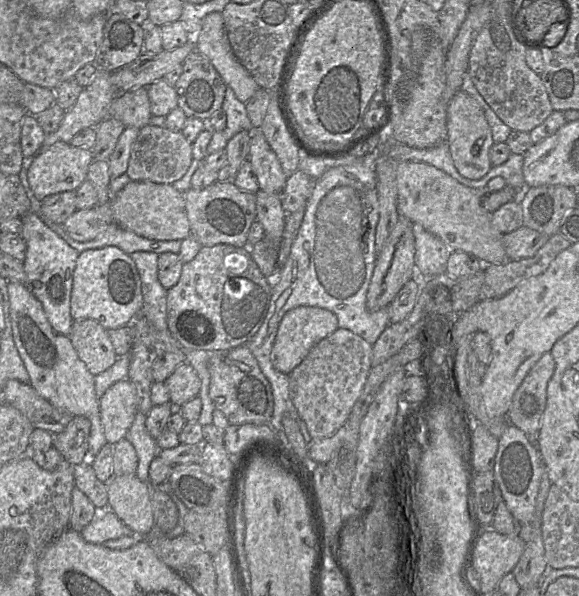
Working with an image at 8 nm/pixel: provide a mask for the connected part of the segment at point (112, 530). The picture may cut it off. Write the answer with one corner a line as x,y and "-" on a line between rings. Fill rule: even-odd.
95,507
94,519
80,533
86,542
100,545
108,540
133,534
110,507

